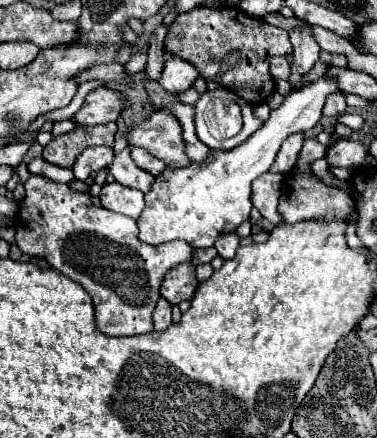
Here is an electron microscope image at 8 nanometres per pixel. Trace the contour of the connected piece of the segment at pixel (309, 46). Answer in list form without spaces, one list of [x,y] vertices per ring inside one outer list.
[[[302,23],[302,27],[296,27],[294,31],[290,31],[290,41],[292,41],[292,73],[288,77],[288,83],[292,85],[292,89],[300,89],[304,87],[304,75],[312,69],[312,65],[318,61],[320,55],[320,47],[314,41],[310,29]]]

